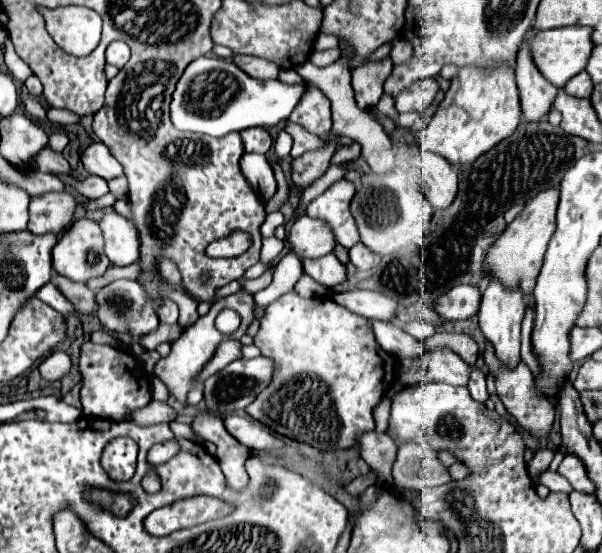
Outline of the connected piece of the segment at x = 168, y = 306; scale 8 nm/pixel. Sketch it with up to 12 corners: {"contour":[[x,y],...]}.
{"contour":[[172,300],[160,302],[156,314],[162,324],[178,320],[178,306]]}

